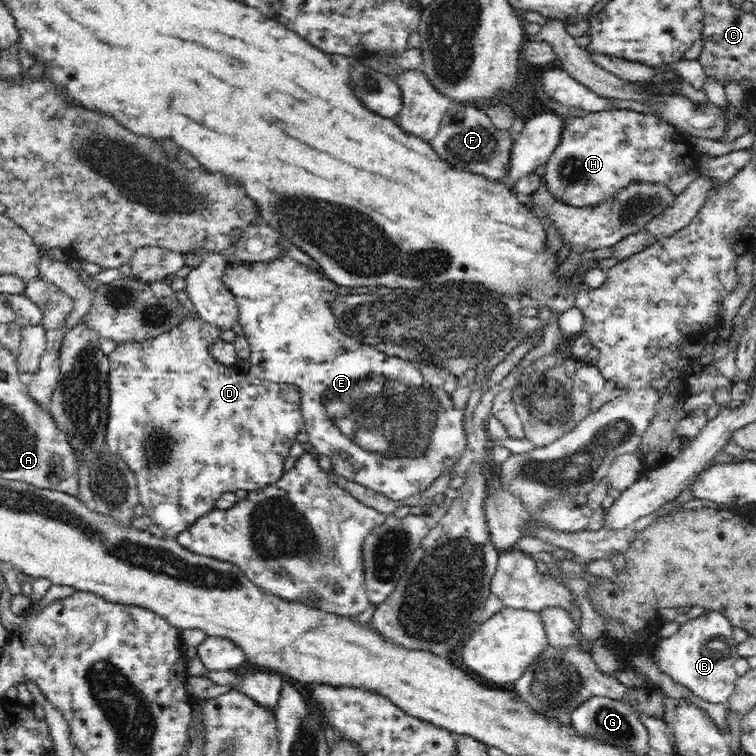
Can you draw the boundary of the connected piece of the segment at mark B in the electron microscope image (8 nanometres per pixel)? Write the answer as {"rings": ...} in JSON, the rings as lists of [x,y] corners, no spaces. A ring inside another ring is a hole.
{"rings":[[[720,611],[690,619],[674,636],[663,638],[655,650],[657,667],[676,684],[689,688],[696,696],[714,703],[725,703],[737,679],[733,664],[738,657],[732,636],[733,624]]]}

